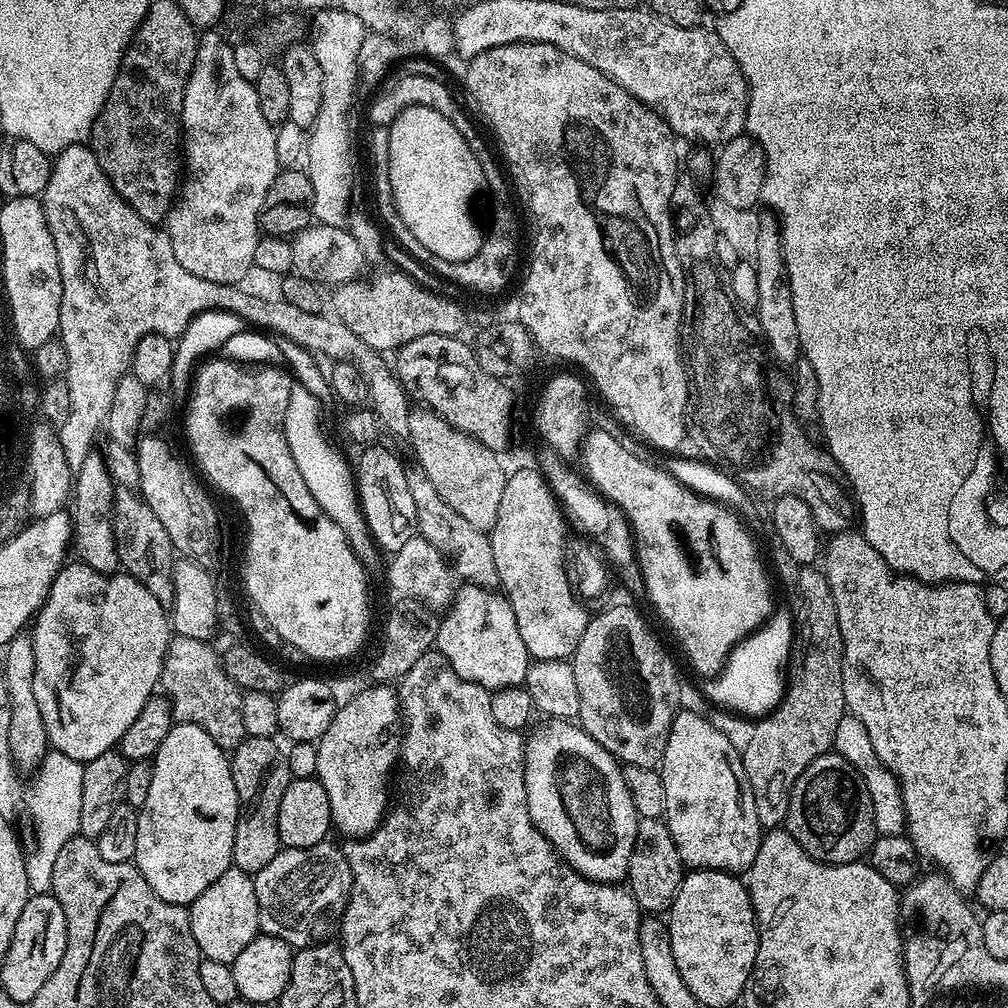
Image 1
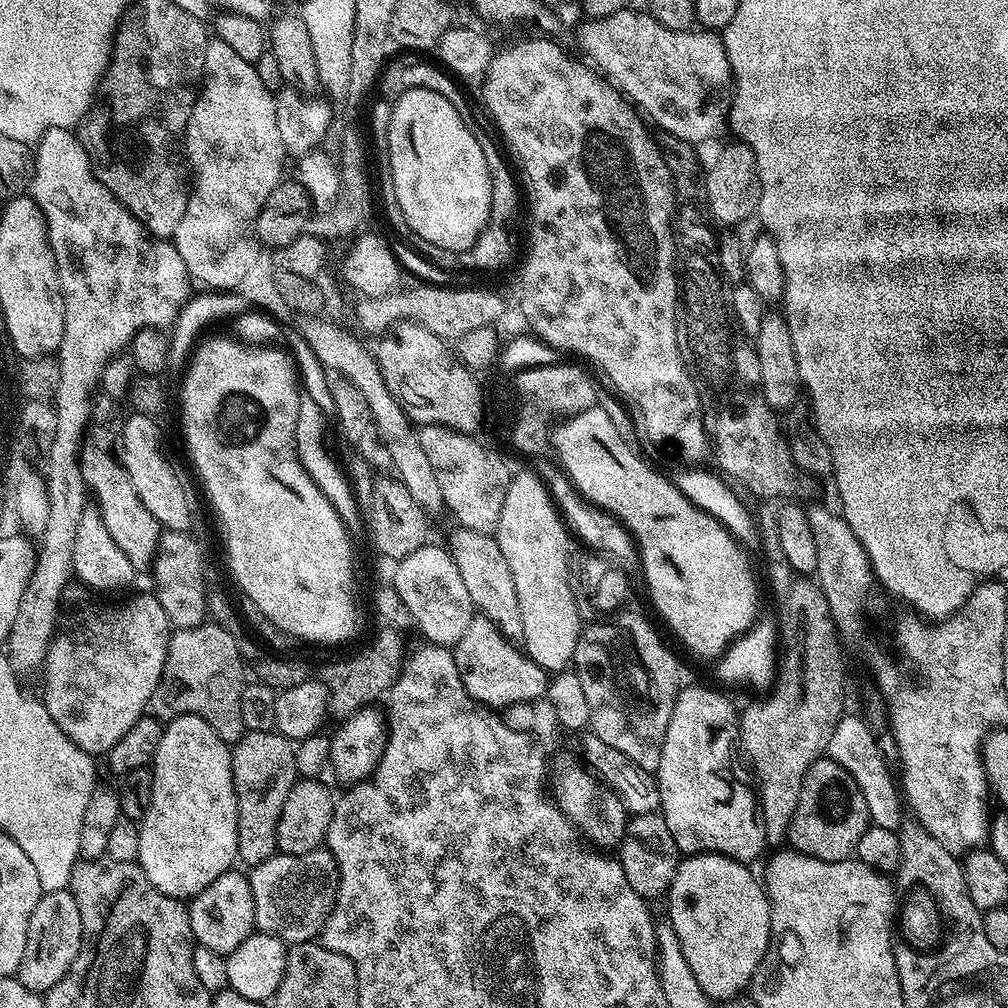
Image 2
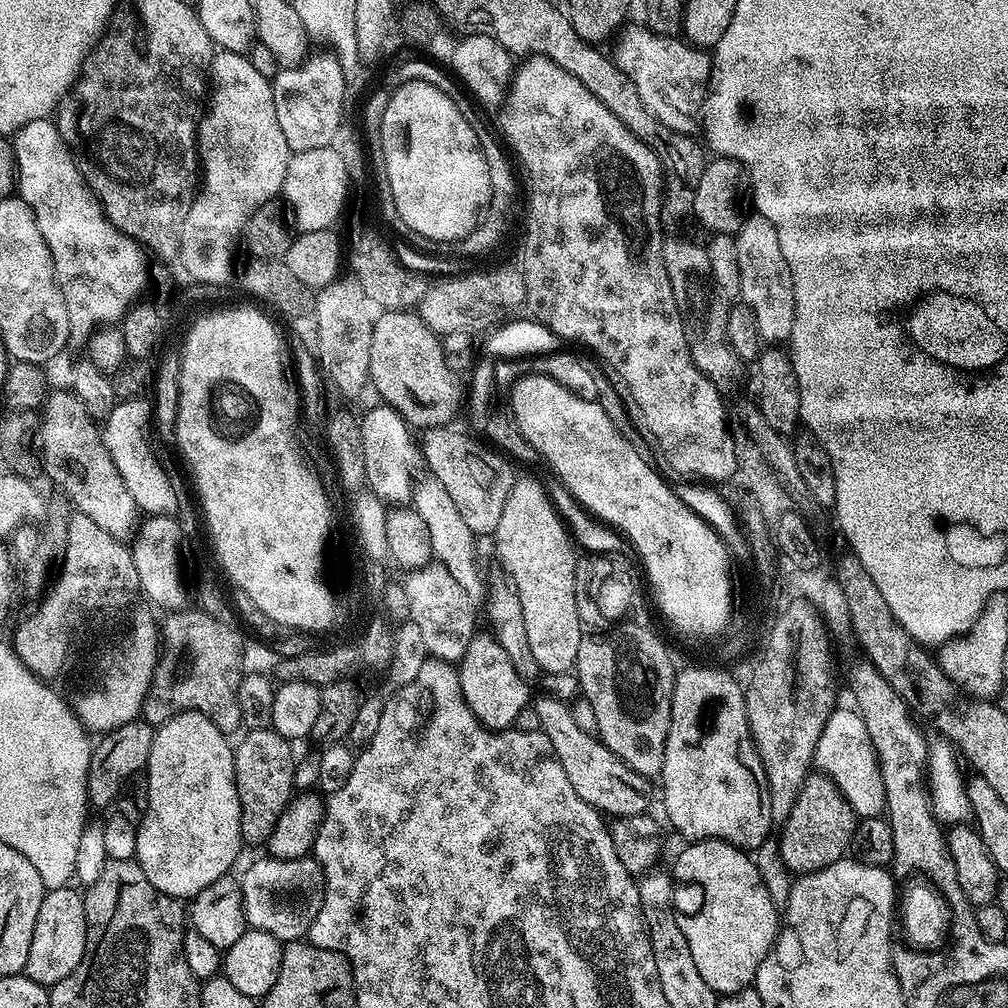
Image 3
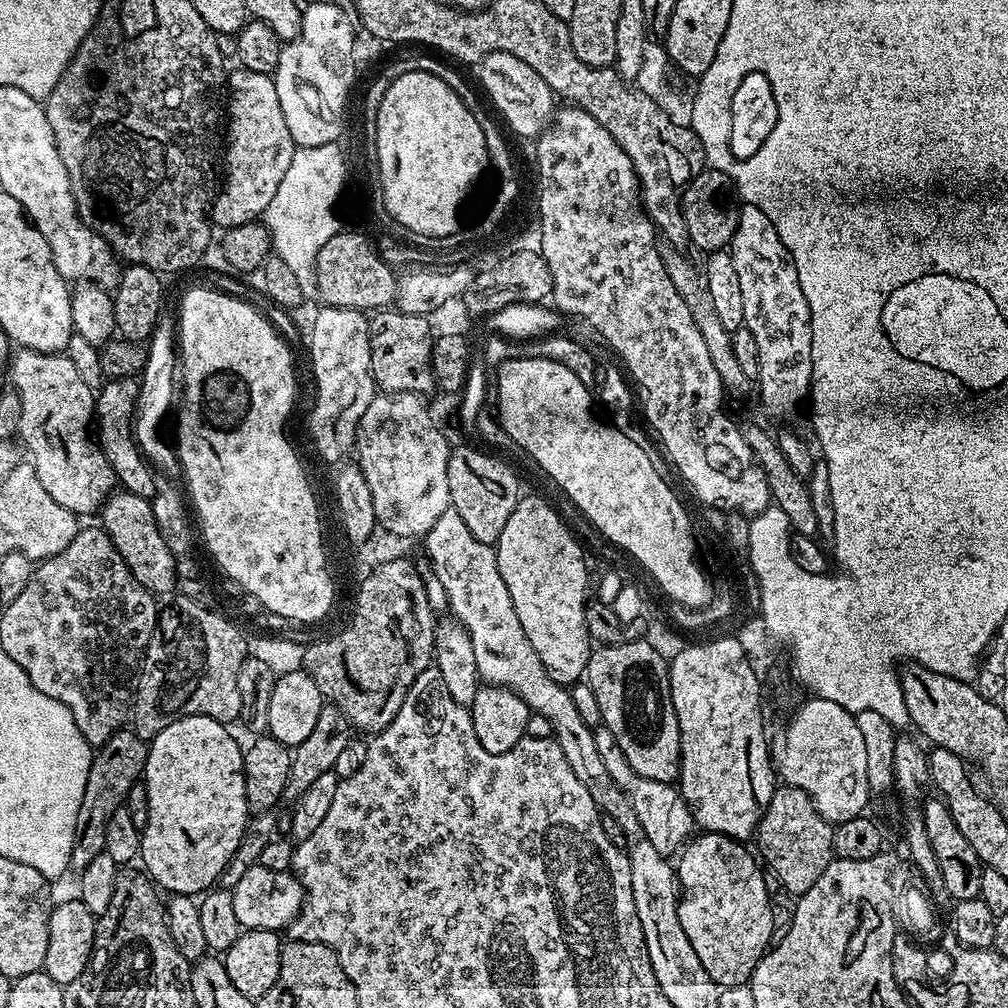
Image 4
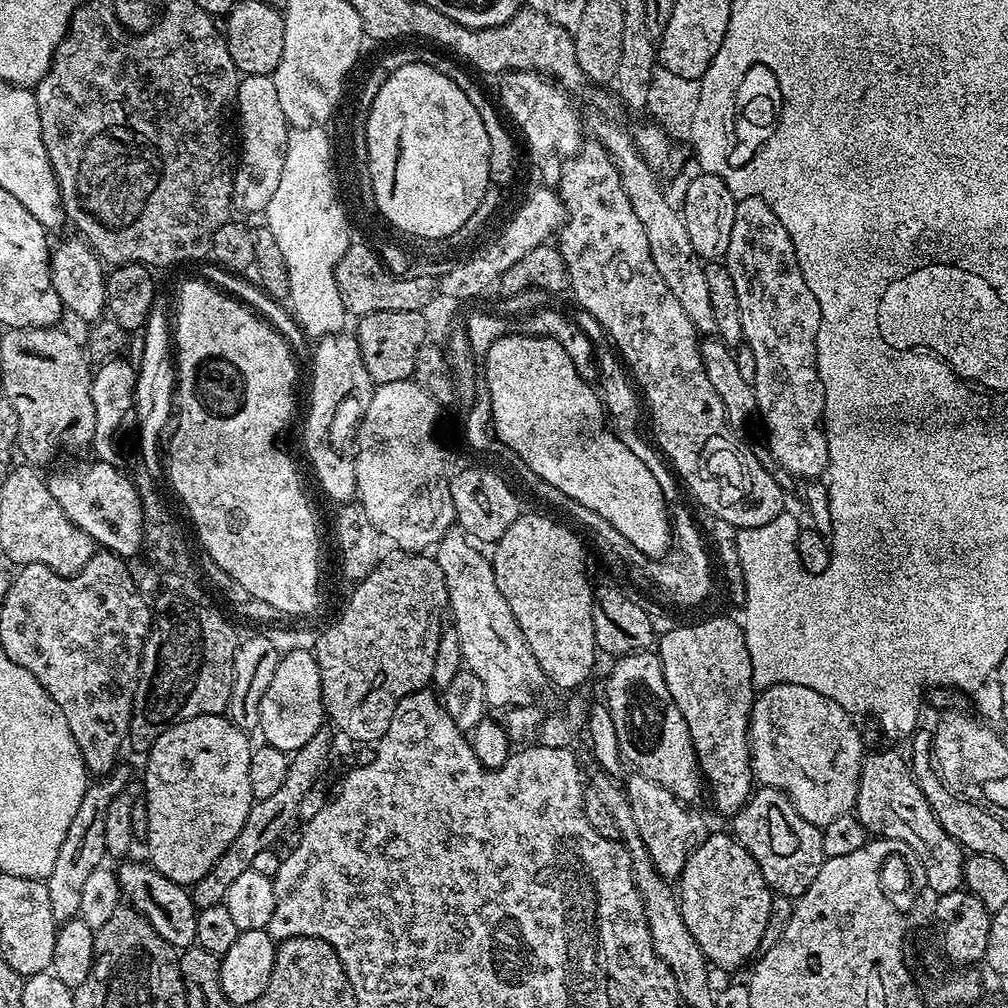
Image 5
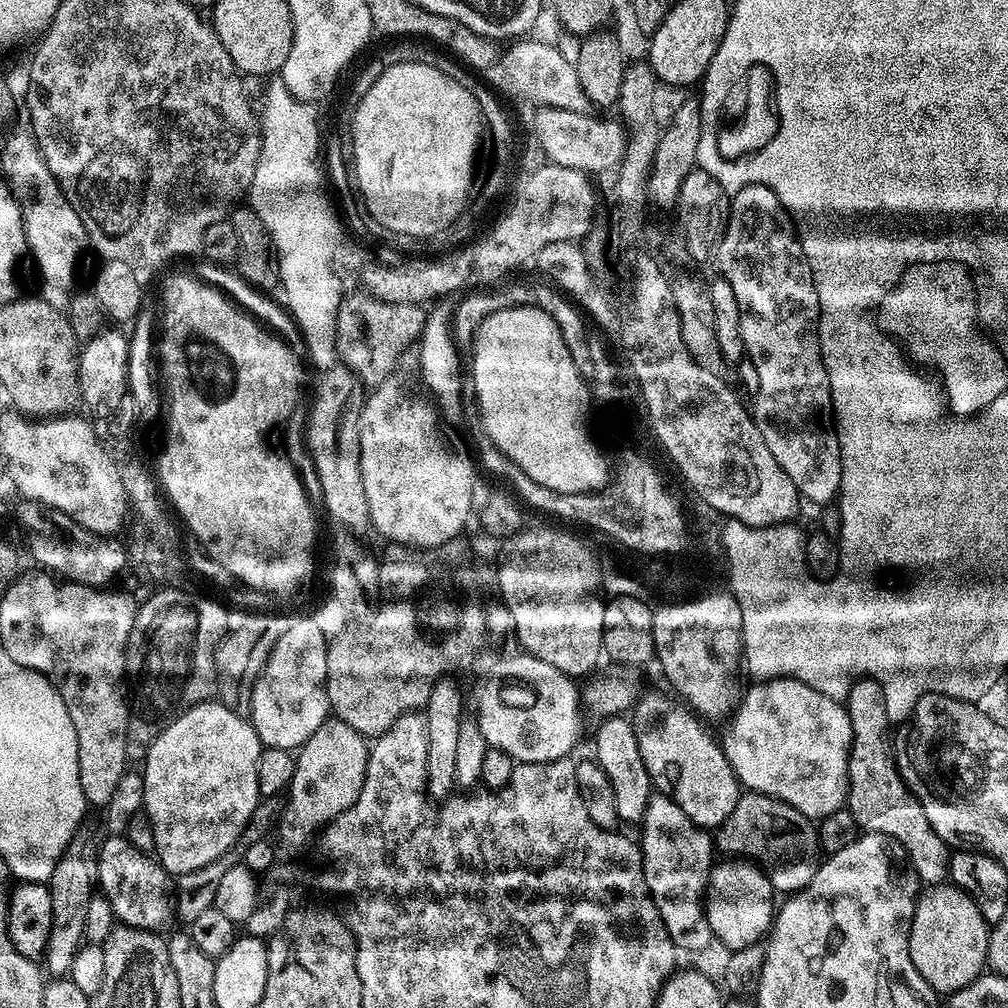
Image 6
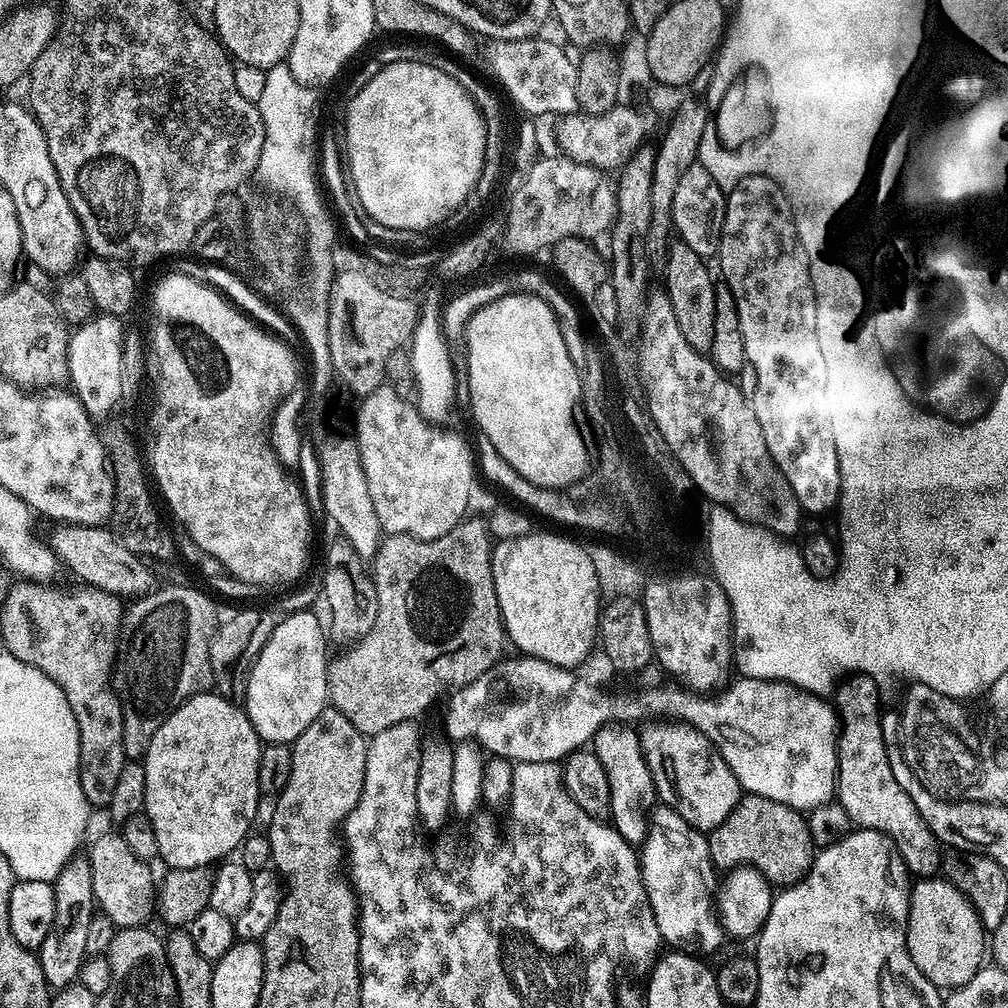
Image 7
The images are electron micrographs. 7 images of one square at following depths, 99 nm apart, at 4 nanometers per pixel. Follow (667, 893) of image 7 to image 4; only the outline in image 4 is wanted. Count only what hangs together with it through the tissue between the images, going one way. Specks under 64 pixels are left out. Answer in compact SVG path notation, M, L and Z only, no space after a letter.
M604 723L595 725L592 733L594 743L598 745L598 755L602 758L606 771L610 774L610 778L614 778L616 785L624 791L630 806L634 806L634 815L637 816L642 830L646 830L646 838L650 838L654 850L658 850L666 857L679 853L694 832L692 811L688 808L687 802L680 797L679 787L654 782L654 778L642 778L642 774L638 774L634 766L626 762L626 754L622 754L622 746L618 746L618 738L614 738L614 733Z

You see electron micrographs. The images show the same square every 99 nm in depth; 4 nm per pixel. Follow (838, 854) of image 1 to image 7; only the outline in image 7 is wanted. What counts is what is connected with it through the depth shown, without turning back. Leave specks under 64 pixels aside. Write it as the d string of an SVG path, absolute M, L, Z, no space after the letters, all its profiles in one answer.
M741 795L726 819L707 833L708 856L713 869L727 874L735 868L756 868L773 885L787 886L804 879L812 867L814 846L809 838L808 823L797 809L770 798Z

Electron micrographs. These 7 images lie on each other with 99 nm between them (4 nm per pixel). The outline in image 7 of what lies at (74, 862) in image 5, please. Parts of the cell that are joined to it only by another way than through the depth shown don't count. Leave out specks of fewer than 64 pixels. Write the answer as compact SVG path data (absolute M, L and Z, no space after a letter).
M73 858L60 871L54 883L54 922L50 934L42 942L38 950L42 974L46 978L49 989L59 990L67 984L77 983L80 968L85 964L86 934L97 911L96 900L90 882L90 868L87 859Z

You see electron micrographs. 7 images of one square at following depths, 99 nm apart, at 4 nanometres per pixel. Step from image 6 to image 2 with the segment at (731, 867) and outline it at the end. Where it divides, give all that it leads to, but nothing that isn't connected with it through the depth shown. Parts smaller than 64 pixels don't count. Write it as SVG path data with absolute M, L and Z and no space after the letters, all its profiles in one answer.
M717 852L684 856L666 893L667 923L678 934L698 986L713 1002L739 996L751 985L772 941L768 894L761 877L748 868L745 861Z

